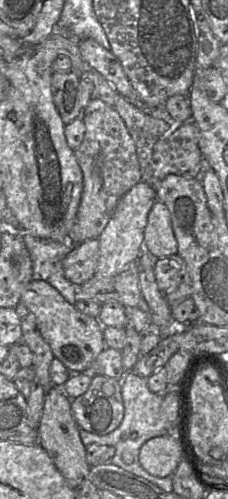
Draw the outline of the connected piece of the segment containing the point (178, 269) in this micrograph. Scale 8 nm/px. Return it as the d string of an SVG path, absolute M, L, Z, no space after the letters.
M178 254L157 258L154 274L157 286L162 293L173 291L181 283L191 284L186 264Z

